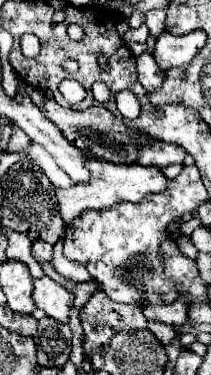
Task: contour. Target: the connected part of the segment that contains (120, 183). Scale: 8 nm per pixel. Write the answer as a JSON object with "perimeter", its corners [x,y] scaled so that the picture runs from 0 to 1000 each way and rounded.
{"perimeter":[[[422,429],[412,445],[431,451],[431,488],[412,493],[336,493],[327,504],[261,504],[280,531],[289,579],[308,595],[336,595],[393,557],[488,557],[526,552],[573,536],[649,541],[706,515],[773,515],[801,499],[801,477],[773,467],[754,445],[678,445],[678,440],[536,440],[498,429]]]}

